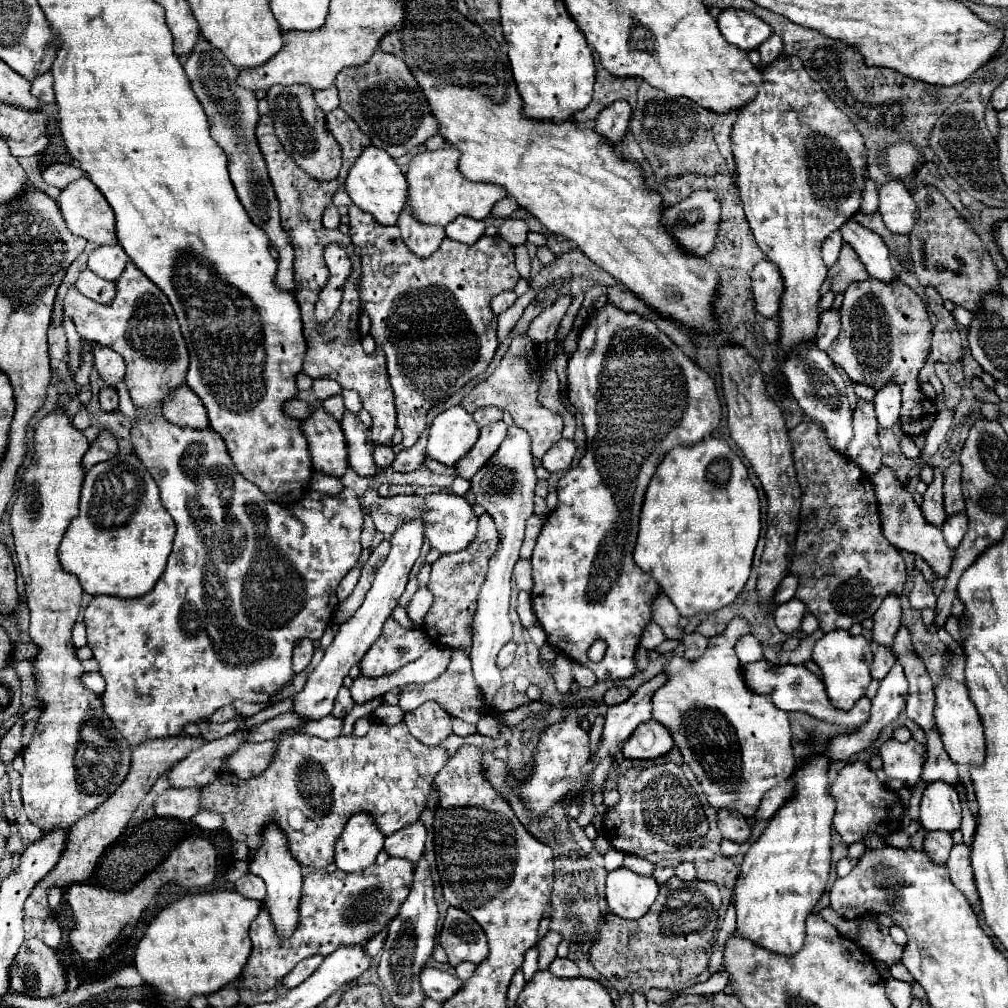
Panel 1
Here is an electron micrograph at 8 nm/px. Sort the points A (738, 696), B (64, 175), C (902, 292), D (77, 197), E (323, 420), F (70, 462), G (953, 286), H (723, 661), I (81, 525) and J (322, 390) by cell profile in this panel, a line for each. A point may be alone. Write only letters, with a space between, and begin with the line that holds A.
A H
B
C
D
E
F
G
I
J

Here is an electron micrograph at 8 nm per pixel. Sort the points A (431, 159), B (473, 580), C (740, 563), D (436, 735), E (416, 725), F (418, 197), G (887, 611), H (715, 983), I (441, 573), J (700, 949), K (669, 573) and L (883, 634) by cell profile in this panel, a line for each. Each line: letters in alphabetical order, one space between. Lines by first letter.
A F
B I
C K
D E
G L
H
J

